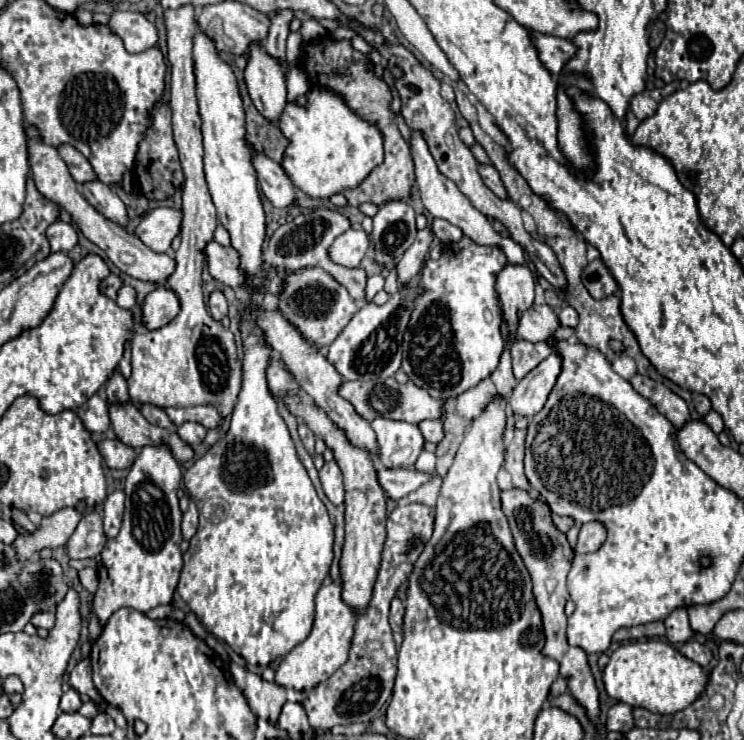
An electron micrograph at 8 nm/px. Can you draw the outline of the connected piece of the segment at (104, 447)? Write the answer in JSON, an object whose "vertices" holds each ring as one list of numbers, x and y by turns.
{"vertices":[[105,439,99,443,99,451,103,453,105,465,111,469,129,469,131,461,135,461,135,449,121,443,119,439]]}

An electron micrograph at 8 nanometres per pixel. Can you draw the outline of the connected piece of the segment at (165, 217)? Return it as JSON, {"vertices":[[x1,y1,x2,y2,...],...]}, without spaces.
{"vertices":[[171,207,149,209,143,221,135,227,135,235,153,251,167,253,171,241,181,231,181,221,183,221,183,213,179,209,171,209]]}

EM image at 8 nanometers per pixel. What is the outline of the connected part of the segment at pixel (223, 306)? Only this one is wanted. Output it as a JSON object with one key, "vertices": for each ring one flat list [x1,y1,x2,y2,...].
{"vertices":[[215,291,211,297,209,297,209,313,215,321,221,321,223,317,227,317,227,301,223,297,221,291]]}

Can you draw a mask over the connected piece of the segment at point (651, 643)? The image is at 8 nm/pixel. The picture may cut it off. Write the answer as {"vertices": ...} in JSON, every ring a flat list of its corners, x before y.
{"vertices":[[655,639,621,645,611,655,609,665,603,671,603,683,609,697,623,701,631,707,645,707,651,713,659,715,673,715,691,705,691,701,699,699,703,695,703,689,707,689,707,677,707,669,683,657,669,643]]}

